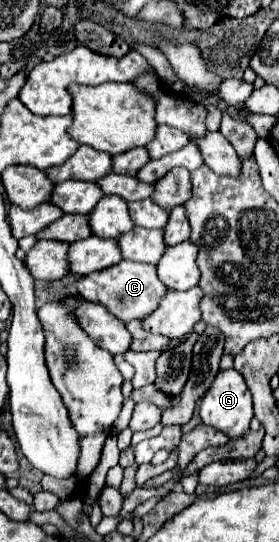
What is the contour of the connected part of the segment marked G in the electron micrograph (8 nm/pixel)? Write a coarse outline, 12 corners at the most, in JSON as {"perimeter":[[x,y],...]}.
{"perimeter":[[223,370],[201,398],[201,418],[229,440],[245,436],[251,392]]}

